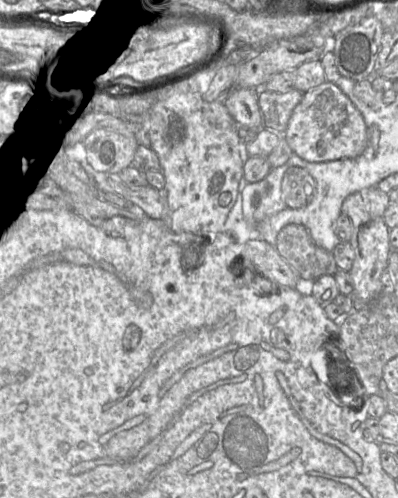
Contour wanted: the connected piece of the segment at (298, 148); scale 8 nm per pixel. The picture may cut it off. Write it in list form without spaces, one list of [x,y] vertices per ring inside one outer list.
[[[325,81],[304,92],[289,118],[285,137],[292,152],[311,162],[327,162],[360,156],[367,144],[362,114],[334,83]]]

